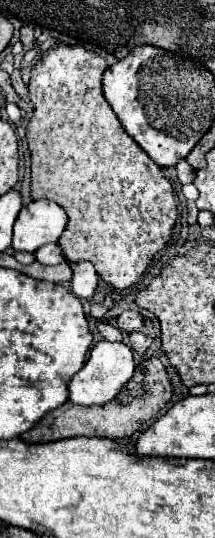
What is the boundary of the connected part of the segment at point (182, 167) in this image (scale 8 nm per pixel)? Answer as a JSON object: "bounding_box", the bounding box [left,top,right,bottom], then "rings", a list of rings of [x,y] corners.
{"bounding_box":[176,161,196,183],"rings":[[[180,161],[180,163],[176,165],[176,171],[178,171],[180,183],[192,183],[194,177],[196,177],[196,171],[194,171],[186,161]]]}

